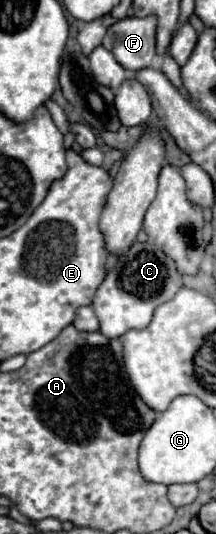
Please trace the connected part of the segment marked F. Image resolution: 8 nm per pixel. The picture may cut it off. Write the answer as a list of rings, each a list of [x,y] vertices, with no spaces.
[[[125,17],[113,23],[103,39],[103,47],[113,51],[113,57],[127,71],[141,71],[151,67],[155,57],[155,25],[157,19]]]

